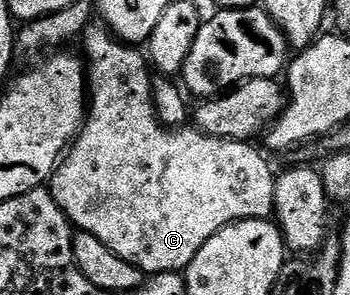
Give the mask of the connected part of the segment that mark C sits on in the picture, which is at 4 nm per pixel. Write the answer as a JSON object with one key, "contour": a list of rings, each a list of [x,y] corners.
{"contour":[[[91,21],[87,24],[84,39],[86,39],[86,55],[84,63],[88,68],[88,114],[78,138],[70,144],[64,158],[59,162],[57,169],[50,176],[48,190],[56,201],[58,211],[66,214],[75,223],[79,232],[86,232],[98,238],[116,255],[130,262],[147,276],[164,275],[167,273],[185,272],[187,265],[196,257],[196,253],[220,229],[229,223],[239,223],[245,219],[270,219],[274,213],[274,180],[276,171],[270,168],[270,163],[257,151],[250,147],[249,142],[237,139],[218,139],[215,135],[206,135],[203,131],[187,125],[177,129],[164,127],[154,111],[154,96],[152,94],[152,71],[148,66],[148,59],[142,55],[137,46],[127,45],[102,21]]]}

